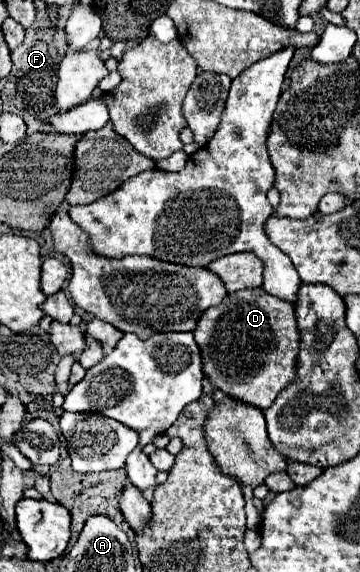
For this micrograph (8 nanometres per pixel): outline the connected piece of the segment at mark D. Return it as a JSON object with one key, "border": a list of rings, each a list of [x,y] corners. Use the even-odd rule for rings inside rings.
{"border":[[[261,287],[229,293],[219,305],[203,311],[193,335],[211,385],[259,409],[271,407],[279,391],[295,379],[299,331],[293,313],[293,305],[267,295]]]}

